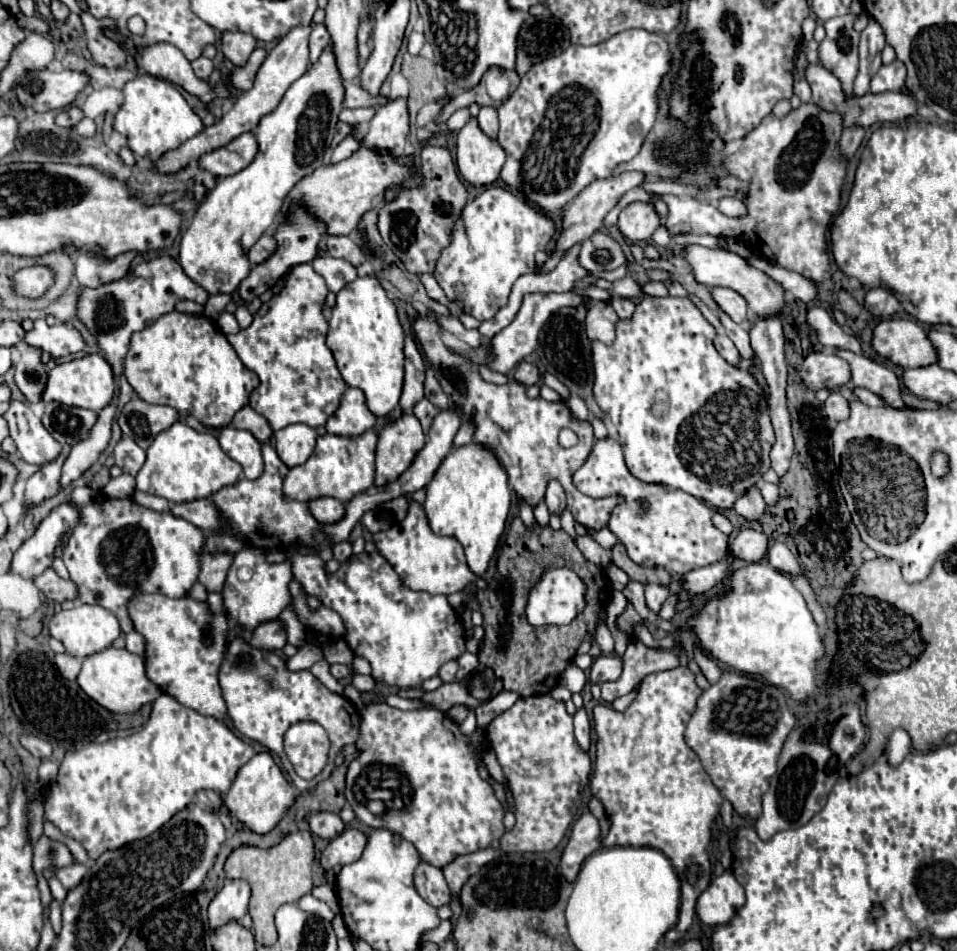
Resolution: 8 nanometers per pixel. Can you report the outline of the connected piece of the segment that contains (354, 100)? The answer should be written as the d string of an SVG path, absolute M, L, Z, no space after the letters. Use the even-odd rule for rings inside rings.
M343 81L345 87L345 99L343 99L343 107L353 109L353 107L379 107L381 103L387 103L389 99L381 99L381 97L369 97L369 93L365 93L357 81Z

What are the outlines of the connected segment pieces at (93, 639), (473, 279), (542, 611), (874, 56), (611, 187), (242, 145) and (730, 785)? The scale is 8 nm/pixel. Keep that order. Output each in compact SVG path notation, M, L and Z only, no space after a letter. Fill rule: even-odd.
M77 605L69 611L61 609L49 621L49 631L51 631L51 637L59 639L65 645L65 651L69 655L79 659L107 649L121 635L117 619L107 609L101 609L101 605Z
M491 187L485 189L479 197L475 197L461 213L461 219L455 223L453 237L449 247L441 251L441 257L435 267L435 279L445 291L447 299L457 303L465 313L473 315L479 321L493 319L501 307L507 305L509 293L513 283L525 275L535 271L535 253L539 249L545 249L549 239L553 237L555 227L553 221L549 221L545 215L531 209L523 199L515 197L511 191L503 187Z
M553 569L547 571L541 581L531 589L529 601L527 601L527 621L533 627L539 625L567 625L571 623L577 613L585 607L585 583L571 571L571 569Z
M869 19L869 25L861 33L861 43L859 43L859 73L855 79L855 95L867 93L869 91L869 81L881 67L881 51L885 47L885 31L883 27L875 21Z
M631 171L631 173L621 173L619 177L609 177L609 179L605 179L605 181L593 181L593 183L589 183L589 185L567 205L567 209L565 209L565 213L563 213L561 233L559 233L559 239L557 239L557 243L555 243L555 249L553 249L553 253L549 255L549 259L547 259L543 265L539 265L537 273L549 273L549 271L553 271L555 265L565 257L565 253L567 253L573 245L581 243L583 239L589 239L589 237L601 227L603 217L617 205L617 201L619 201L629 189L637 187L641 181L643 181L643 173Z
M243 133L227 145L199 157L199 167L211 171L215 177L229 177L245 169L257 155L257 137Z
M723 671L719 683L703 691L697 701L685 741L699 755L713 785L731 801L735 813L743 819L757 819L763 809L761 797L769 789L769 781L777 771L777 759L795 721L779 687L769 685L761 677Z

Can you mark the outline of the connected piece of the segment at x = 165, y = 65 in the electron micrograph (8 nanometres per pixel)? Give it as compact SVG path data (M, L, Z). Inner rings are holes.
M155 43L155 45L143 47L139 53L139 67L143 67L153 77L161 77L175 85L181 85L185 91L189 91L191 95L197 95L207 105L213 97L229 95L225 83L217 83L217 87L211 89L207 81L201 81L193 73L187 57L171 43Z

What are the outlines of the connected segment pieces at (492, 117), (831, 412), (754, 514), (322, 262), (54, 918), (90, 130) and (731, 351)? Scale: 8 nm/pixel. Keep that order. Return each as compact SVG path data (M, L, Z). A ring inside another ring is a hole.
M481 107L479 115L477 115L477 121L479 121L481 131L483 131L487 137L497 139L499 121L497 121L497 111L495 111L495 107Z
M835 391L829 395L829 399L825 401L825 413L829 417L829 421L845 421L849 419L849 403L847 399Z
M757 485L749 487L749 489L735 501L733 509L735 509L741 517L745 517L747 521L759 519L759 517L763 515L763 511L765 511L765 499L763 499L759 487L757 487Z
M321 255L321 257L315 257L311 261L311 265L325 279L329 291L333 291L333 293L343 289L349 281L353 281L357 277L357 269L345 259L335 259L335 257L329 257L329 255Z
M54 899L49 907L49 919L51 919L53 931L59 933L59 929L61 929L61 905L59 905L59 901L56 902Z
M81 119L77 125L75 125L75 131L83 137L93 137L95 135L95 121L93 119Z
M717 335L715 341L713 341L713 345L715 345L715 349L719 351L719 355L721 355L725 361L729 361L731 365L737 365L739 353L737 353L737 347L733 345L733 341L731 341L727 335Z

